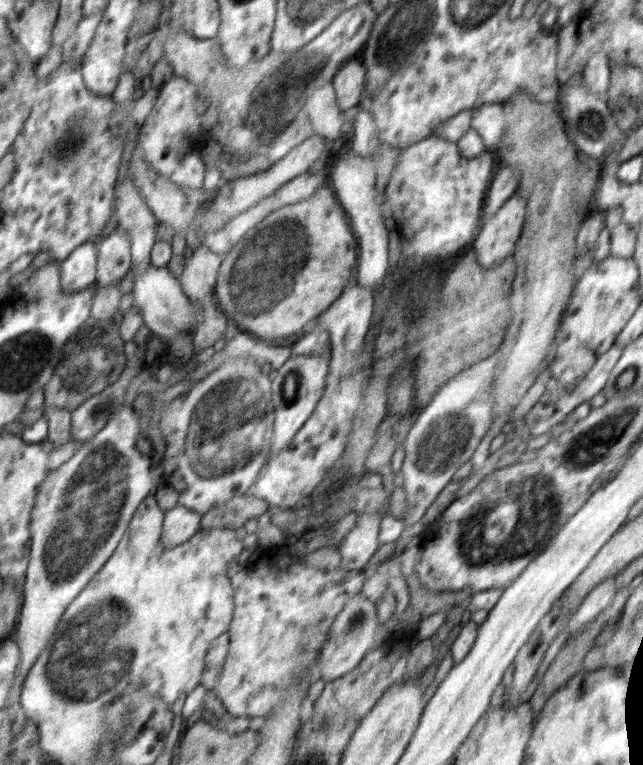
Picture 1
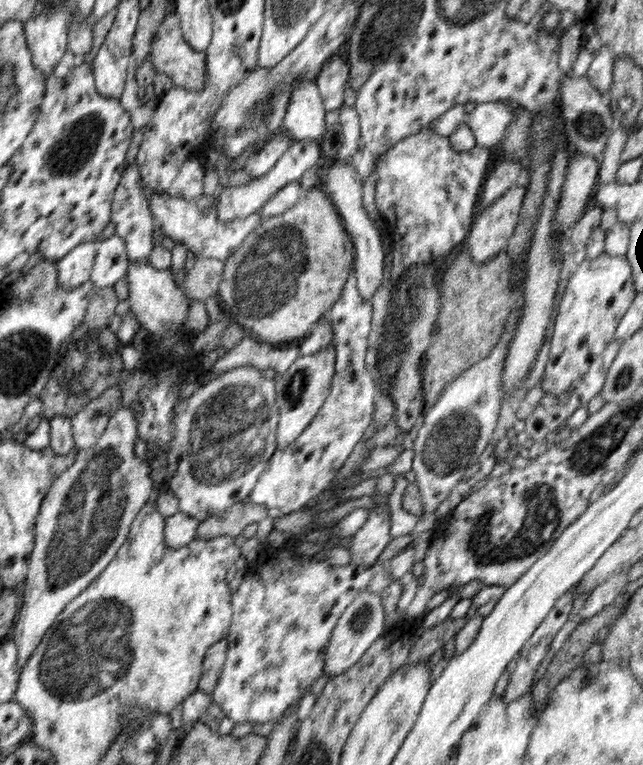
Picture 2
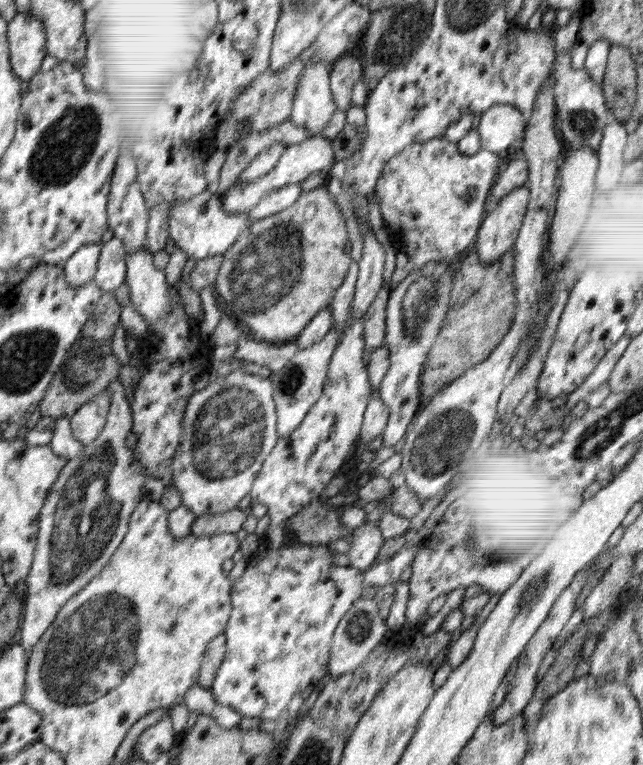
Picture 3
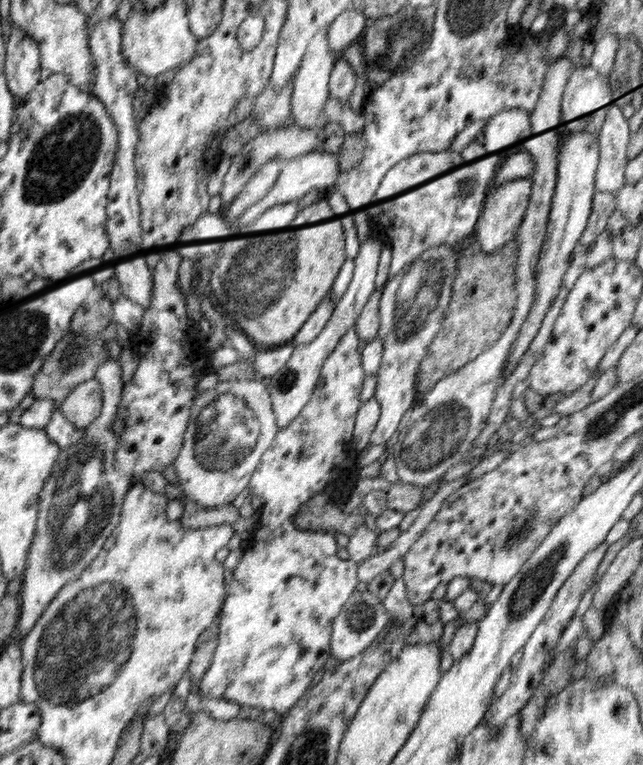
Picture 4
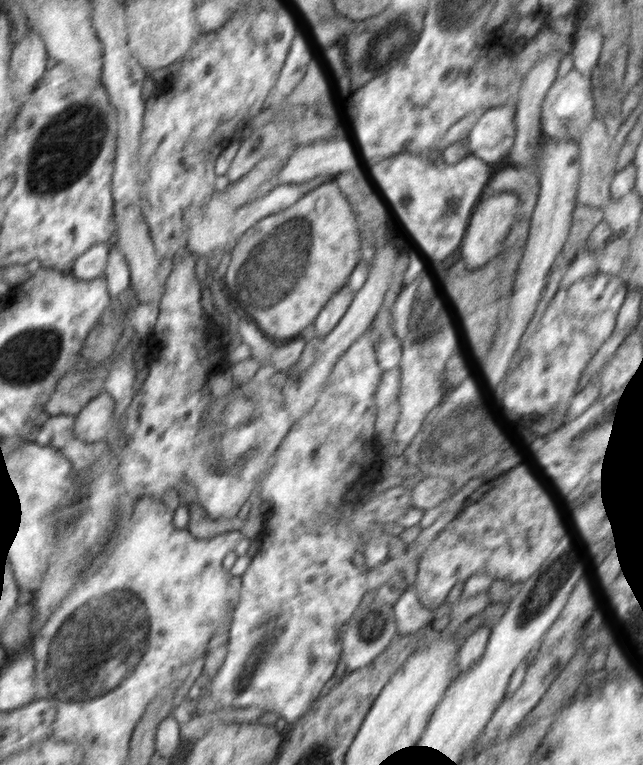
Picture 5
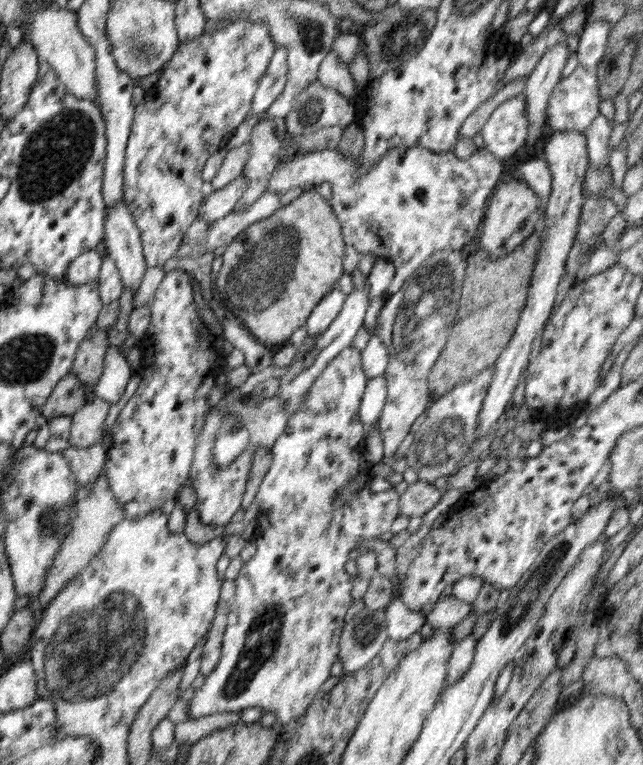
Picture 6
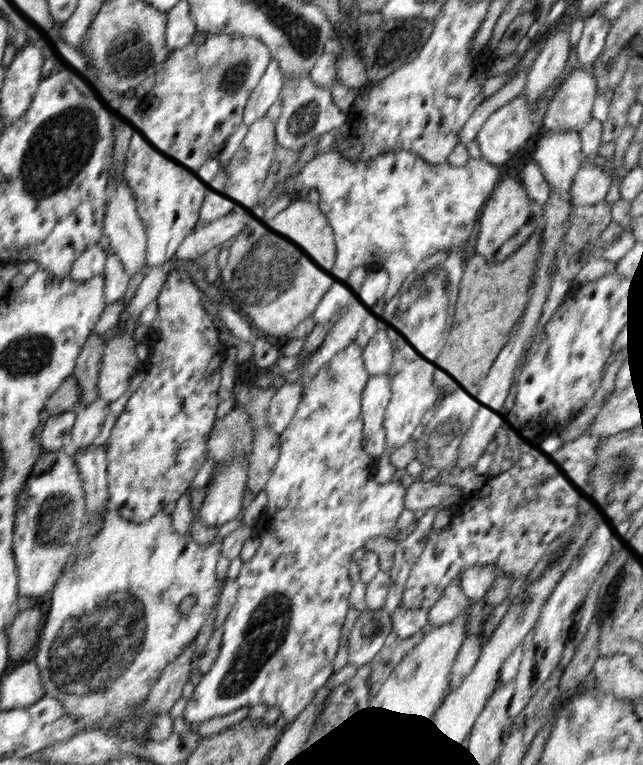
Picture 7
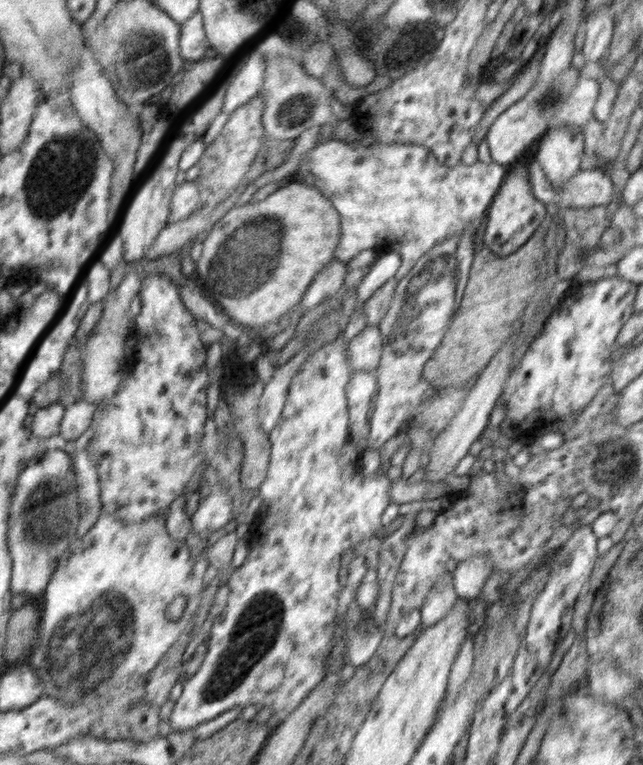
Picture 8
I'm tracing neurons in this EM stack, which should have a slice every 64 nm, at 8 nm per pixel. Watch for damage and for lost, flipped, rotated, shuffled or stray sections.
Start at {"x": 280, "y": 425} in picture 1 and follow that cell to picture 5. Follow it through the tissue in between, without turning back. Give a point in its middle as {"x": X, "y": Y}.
{"x": 306, "y": 379}

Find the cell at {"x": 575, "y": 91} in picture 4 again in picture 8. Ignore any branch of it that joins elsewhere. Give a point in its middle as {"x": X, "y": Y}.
{"x": 576, "y": 111}

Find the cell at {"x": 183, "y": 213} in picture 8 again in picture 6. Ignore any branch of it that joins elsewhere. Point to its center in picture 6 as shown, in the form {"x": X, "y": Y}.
{"x": 218, "y": 204}

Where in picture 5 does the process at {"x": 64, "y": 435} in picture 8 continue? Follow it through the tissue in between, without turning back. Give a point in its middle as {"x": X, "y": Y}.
{"x": 98, "y": 422}

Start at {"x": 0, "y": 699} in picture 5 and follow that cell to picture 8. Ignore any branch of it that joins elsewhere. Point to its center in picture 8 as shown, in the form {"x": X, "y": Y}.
{"x": 18, "y": 690}

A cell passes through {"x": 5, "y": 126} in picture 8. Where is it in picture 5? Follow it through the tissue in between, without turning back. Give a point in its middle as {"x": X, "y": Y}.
{"x": 29, "y": 58}

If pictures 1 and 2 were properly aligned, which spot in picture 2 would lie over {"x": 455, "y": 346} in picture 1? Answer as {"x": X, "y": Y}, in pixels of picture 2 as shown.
{"x": 455, "y": 345}

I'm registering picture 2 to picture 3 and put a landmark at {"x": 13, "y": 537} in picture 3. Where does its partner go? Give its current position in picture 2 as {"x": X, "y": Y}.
{"x": 15, "y": 541}

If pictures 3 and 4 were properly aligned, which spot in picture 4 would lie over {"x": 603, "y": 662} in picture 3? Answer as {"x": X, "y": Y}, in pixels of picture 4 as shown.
{"x": 604, "y": 661}

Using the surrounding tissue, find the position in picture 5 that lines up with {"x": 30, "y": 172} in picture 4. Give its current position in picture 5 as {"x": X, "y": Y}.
{"x": 37, "y": 159}

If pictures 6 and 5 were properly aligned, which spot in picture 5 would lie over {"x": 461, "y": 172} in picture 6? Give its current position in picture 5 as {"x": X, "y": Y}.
{"x": 447, "y": 179}

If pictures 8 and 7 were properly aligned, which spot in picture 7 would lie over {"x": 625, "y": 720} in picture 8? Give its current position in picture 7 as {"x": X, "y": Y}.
{"x": 634, "y": 722}

